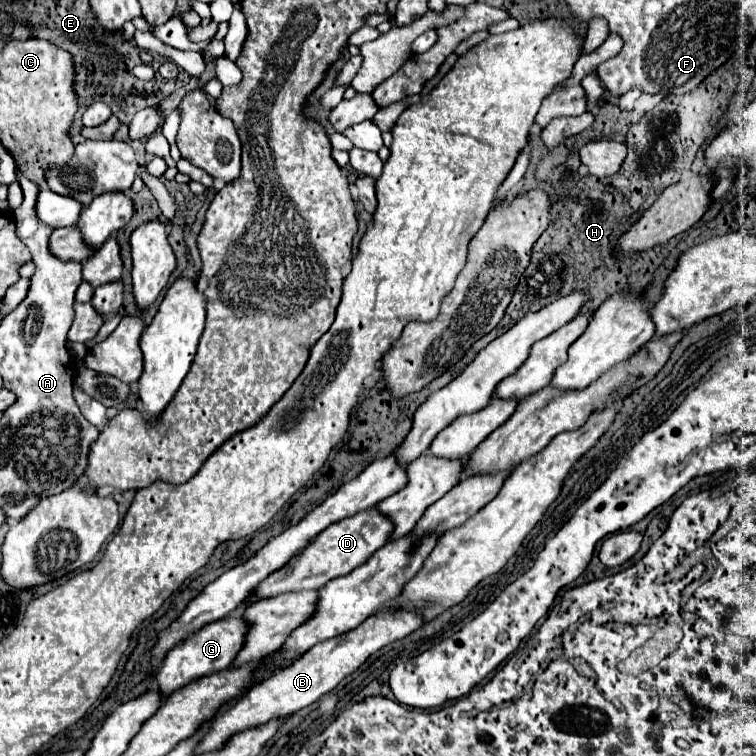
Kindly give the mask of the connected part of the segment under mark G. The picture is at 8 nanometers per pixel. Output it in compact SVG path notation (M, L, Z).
M226 617L226 619L210 623L208 627L200 629L198 633L194 633L192 637L188 637L186 643L180 643L176 649L172 649L166 655L160 671L156 673L158 693L162 697L170 697L174 691L182 689L190 681L226 669L232 663L232 659L236 657L236 651L240 651L242 643L244 643L244 635L246 635L246 623L244 623L244 619Z

